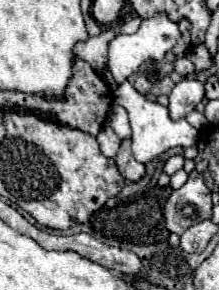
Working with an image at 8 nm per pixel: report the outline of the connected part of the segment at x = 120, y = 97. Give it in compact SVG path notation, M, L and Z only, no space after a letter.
M123 81L119 85L119 89L113 93L115 103L119 103L121 107L125 107L125 111L129 113L129 121L131 121L131 141L133 141L133 155L137 161L141 163L149 163L151 159L155 159L157 155L161 155L163 151L171 149L171 147L191 147L197 145L199 141L199 131L193 129L185 119L171 119L167 107L159 105L157 101L147 99L147 95L139 93L129 81Z

